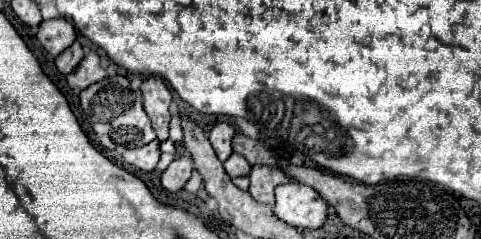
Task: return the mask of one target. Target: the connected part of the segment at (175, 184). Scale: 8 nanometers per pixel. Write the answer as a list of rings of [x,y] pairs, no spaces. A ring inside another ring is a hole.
[[[188,155],[174,159],[168,169],[162,173],[162,185],[168,191],[180,191],[184,183],[190,179],[192,173],[192,159]]]

